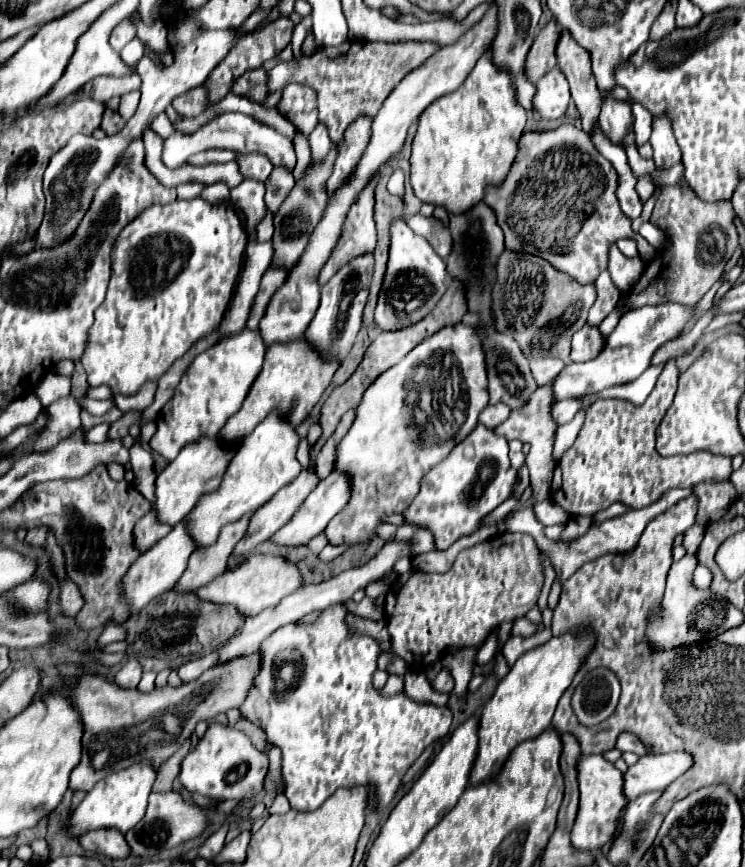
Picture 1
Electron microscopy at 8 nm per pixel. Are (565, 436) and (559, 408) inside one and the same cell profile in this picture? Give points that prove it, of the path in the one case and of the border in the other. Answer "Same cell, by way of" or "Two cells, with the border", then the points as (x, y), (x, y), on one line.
Two cells, with the border (558, 425), (565, 425), (571, 422), (571, 420), (574, 420), (575, 415), (578, 412), (583, 411), (583, 408), (585, 408), (586, 406)

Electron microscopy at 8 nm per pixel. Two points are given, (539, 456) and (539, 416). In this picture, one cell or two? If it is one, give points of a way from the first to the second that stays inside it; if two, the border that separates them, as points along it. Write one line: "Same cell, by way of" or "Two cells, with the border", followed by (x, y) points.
Same cell, by way of (545, 436)

